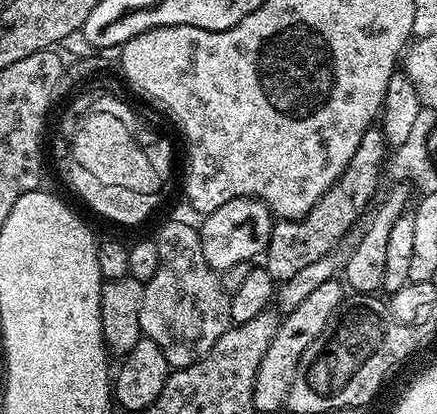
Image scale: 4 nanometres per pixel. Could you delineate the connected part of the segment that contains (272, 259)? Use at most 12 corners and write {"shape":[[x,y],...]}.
{"shape":[[384,134],[358,141],[303,219],[273,222],[262,265],[277,281],[333,254],[377,198]]}

